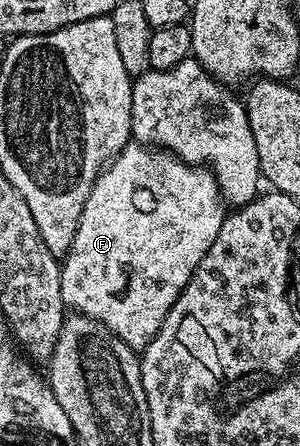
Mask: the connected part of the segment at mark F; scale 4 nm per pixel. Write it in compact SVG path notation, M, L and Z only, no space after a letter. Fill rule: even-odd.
M137 142L127 144L103 168L101 174L96 178L88 198L84 202L84 210L80 214L80 226L76 226L76 234L72 238L72 246L66 251L66 255L61 261L62 281L60 282L60 290L62 291L63 305L67 309L73 310L79 316L87 316L93 320L98 320L104 326L108 326L108 330L112 330L112 334L116 334L116 338L123 340L129 348L135 350L146 348L148 342L152 342L152 338L160 330L160 326L164 322L168 310L172 310L176 298L180 298L184 286L188 286L196 266L200 266L200 258L204 258L204 254L208 254L212 242L216 242L216 238L220 234L220 226L227 215L228 208L223 201L222 191L218 189L216 178L209 167L186 164L174 153L153 146Z

